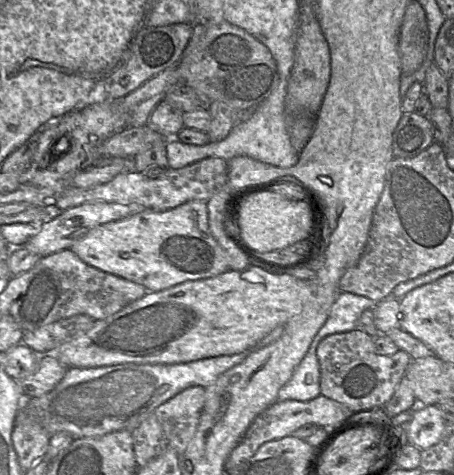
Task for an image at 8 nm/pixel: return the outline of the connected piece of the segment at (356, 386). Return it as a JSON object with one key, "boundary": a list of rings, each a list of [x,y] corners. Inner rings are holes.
{"boundary":[[[357,329],[327,336],[319,343],[316,353],[321,394],[347,406],[353,413],[383,408],[412,361],[411,356],[402,350],[391,356],[377,354],[374,338]]]}

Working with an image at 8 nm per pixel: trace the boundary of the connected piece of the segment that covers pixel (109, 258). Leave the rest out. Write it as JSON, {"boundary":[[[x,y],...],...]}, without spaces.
{"boundary":[[[189,201],[165,211],[145,209],[90,230],[71,248],[82,261],[157,292],[189,280],[215,277],[229,270],[226,254],[213,238],[206,202]]]}

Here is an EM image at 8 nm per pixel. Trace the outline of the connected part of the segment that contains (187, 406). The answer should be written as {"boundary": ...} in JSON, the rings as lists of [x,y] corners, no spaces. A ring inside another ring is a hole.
{"boundary":[[[186,388],[163,404],[154,414],[162,426],[169,447],[182,455],[194,437],[205,404],[205,388]]]}

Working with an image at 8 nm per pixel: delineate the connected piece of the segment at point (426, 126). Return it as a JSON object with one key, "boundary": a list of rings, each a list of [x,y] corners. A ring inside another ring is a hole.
{"boundary":[[[403,113],[392,136],[394,158],[411,158],[434,142],[433,127],[426,116]]]}

